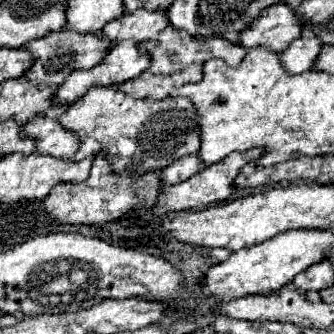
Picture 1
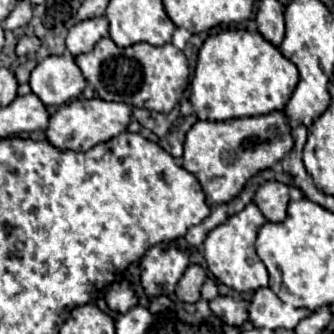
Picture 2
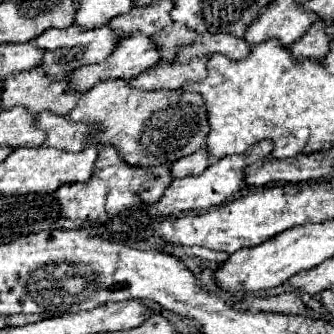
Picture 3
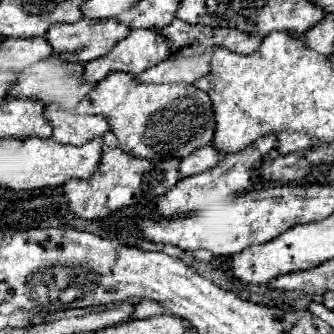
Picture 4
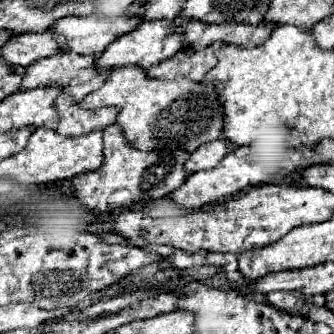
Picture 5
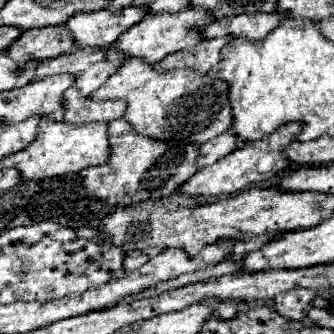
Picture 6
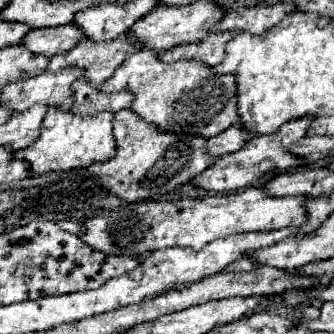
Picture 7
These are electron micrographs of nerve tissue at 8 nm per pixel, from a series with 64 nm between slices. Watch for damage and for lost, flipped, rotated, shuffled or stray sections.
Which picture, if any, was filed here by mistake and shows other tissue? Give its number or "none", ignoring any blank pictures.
2

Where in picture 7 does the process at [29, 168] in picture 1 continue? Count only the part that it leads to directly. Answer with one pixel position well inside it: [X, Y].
[68, 141]

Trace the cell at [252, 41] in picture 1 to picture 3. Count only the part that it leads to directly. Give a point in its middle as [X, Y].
[283, 18]

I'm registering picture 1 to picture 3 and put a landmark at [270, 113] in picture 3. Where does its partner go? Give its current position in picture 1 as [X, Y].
[270, 113]

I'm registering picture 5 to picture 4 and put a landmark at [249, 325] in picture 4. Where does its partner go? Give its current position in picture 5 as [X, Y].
[249, 325]

